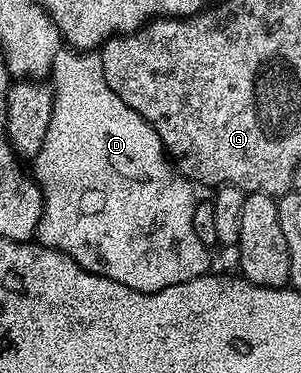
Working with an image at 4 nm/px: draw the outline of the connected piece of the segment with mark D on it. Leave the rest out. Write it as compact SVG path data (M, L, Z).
M64 48L56 52L48 78L54 92L52 118L48 120L44 144L32 159L32 177L42 190L37 241L76 260L88 272L145 294L207 273L211 269L211 251L200 244L192 228L195 187L170 161L154 129L108 88L101 57L94 52Z

